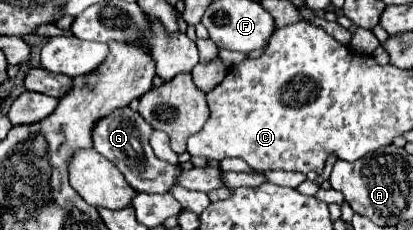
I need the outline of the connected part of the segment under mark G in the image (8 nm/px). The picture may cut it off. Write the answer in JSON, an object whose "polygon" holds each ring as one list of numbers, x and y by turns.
{"polygon":[[130,107,118,109,118,113,110,113,110,117,102,117,102,121,94,125,94,133,92,133,94,149,100,155,104,155,108,161,112,161,136,191,166,193,176,183,180,167,160,161,152,153,150,131,154,131,152,125,148,125,148,121,142,121,142,115,138,111,132,111]]}

